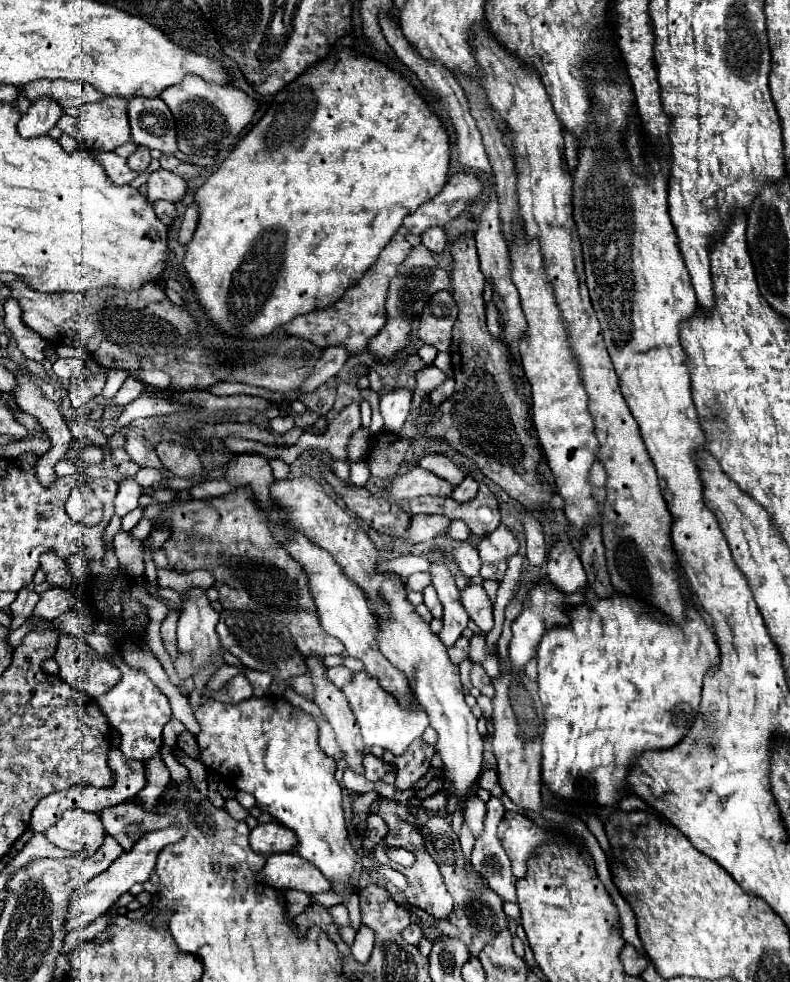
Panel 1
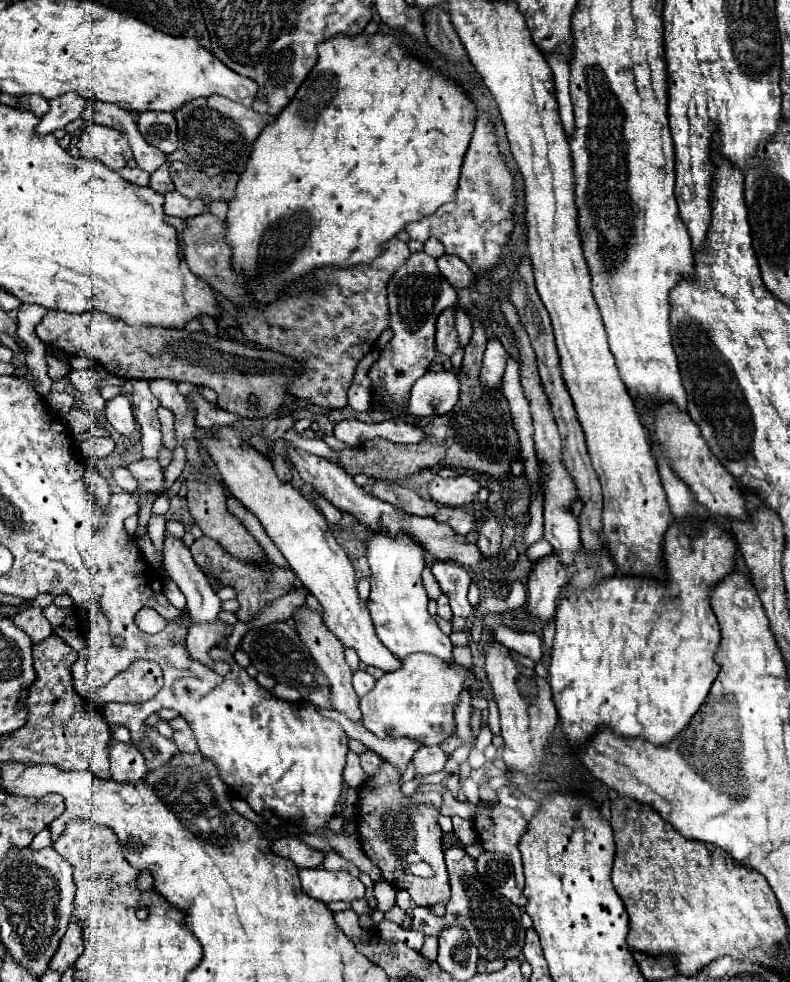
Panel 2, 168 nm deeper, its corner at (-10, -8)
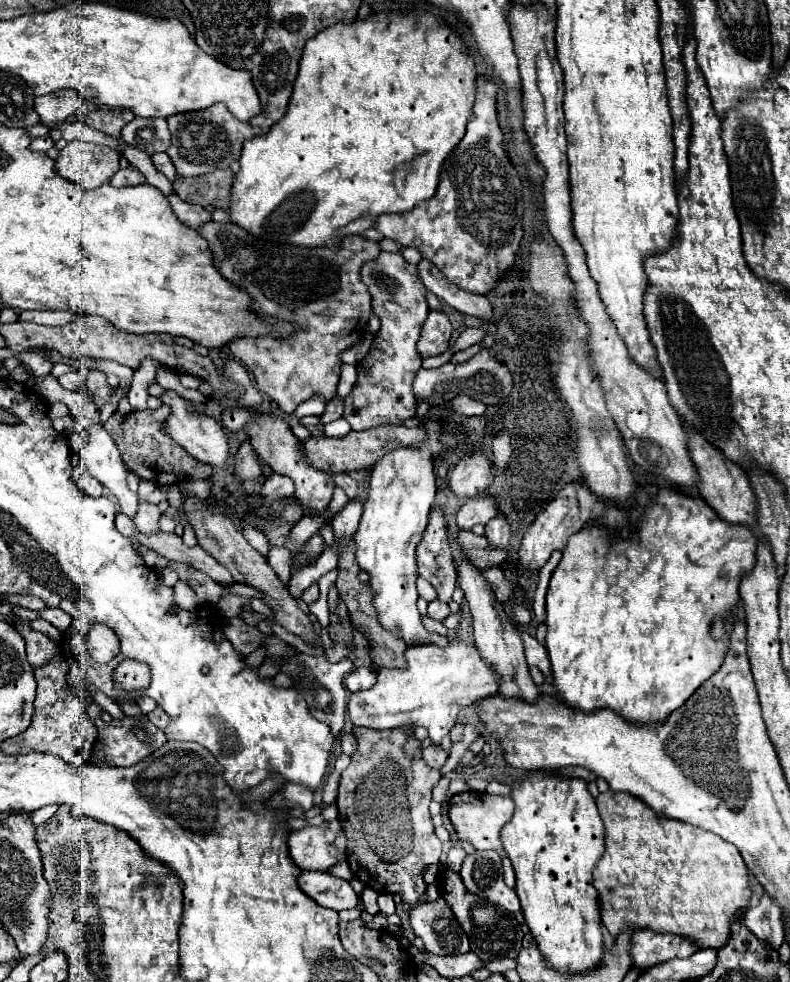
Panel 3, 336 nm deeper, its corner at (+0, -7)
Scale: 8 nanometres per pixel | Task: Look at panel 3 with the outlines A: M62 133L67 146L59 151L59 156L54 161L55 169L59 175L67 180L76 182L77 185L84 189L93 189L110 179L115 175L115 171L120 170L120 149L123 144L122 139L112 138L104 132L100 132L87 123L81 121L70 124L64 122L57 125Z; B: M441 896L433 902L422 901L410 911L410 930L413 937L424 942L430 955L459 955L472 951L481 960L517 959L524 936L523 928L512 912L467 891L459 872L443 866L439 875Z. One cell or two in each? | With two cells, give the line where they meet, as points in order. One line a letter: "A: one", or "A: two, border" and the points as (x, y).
A: two, border (68, 143), (74, 139), (80, 139), (108, 145), (119, 151)
B: two, border (441, 896), (468, 937), (470, 950)

